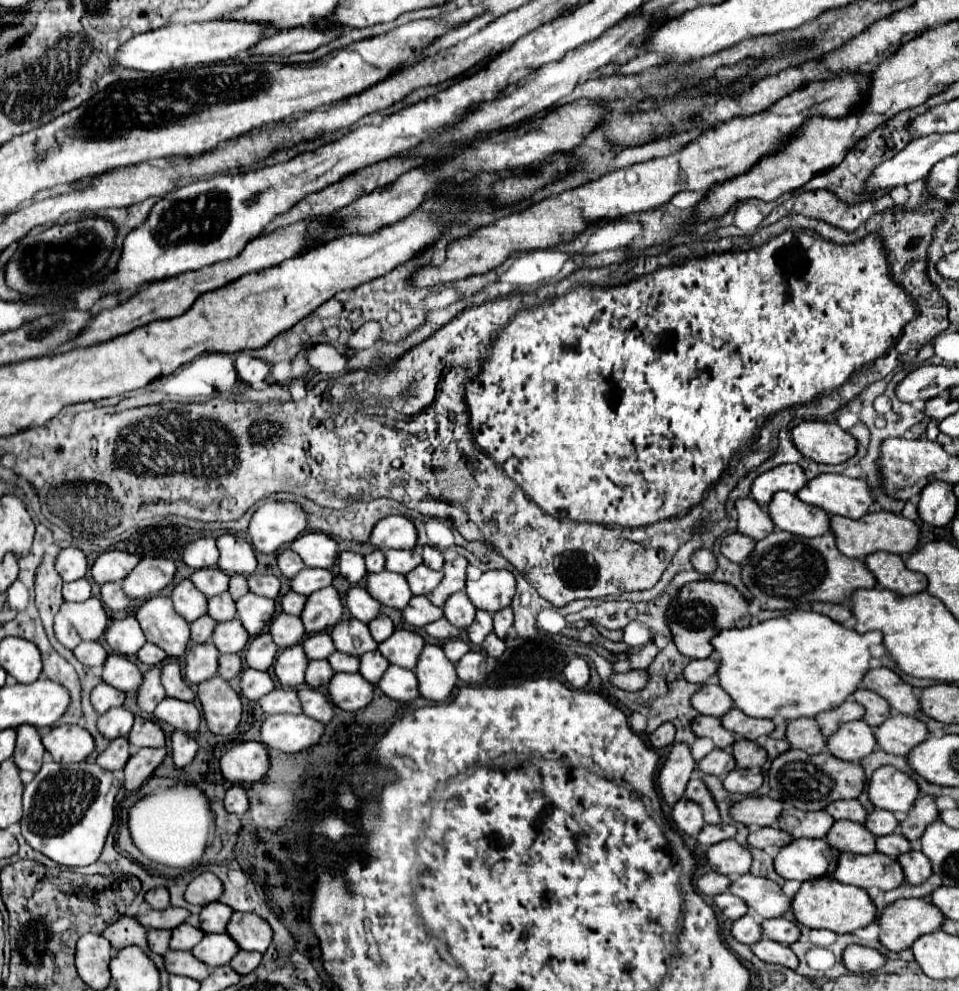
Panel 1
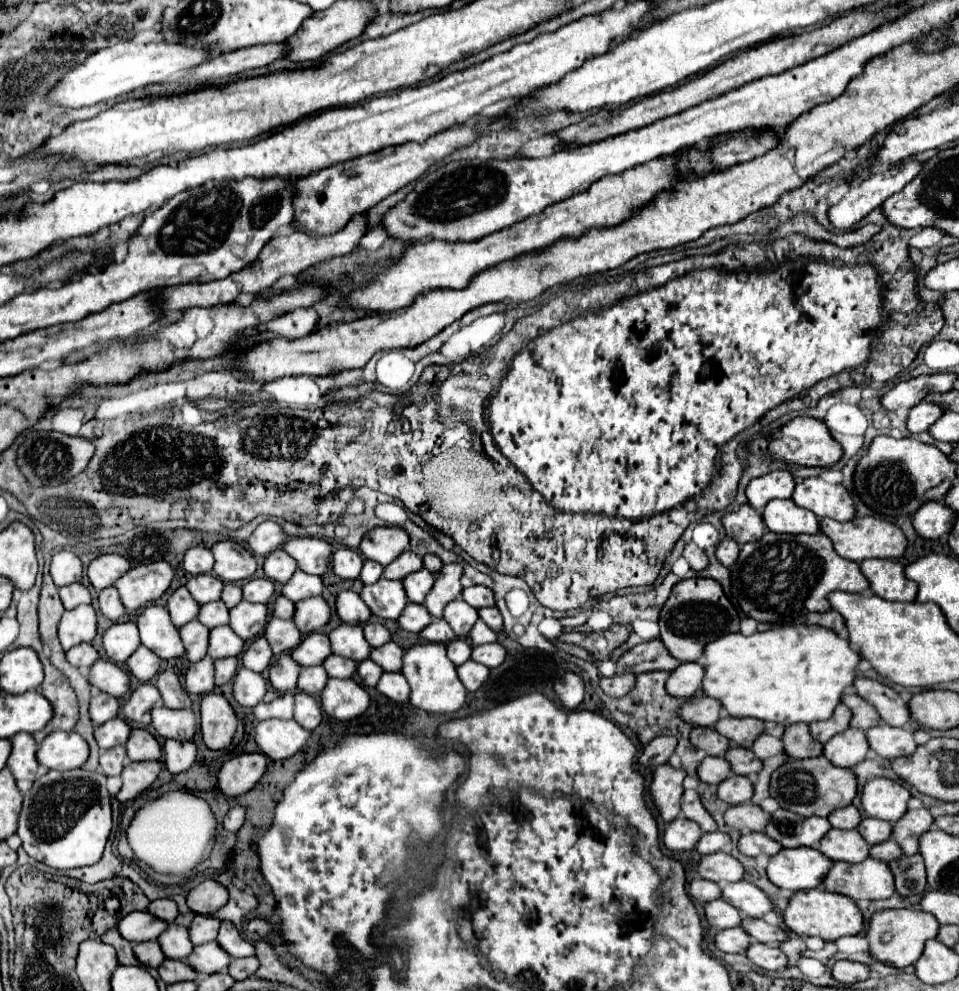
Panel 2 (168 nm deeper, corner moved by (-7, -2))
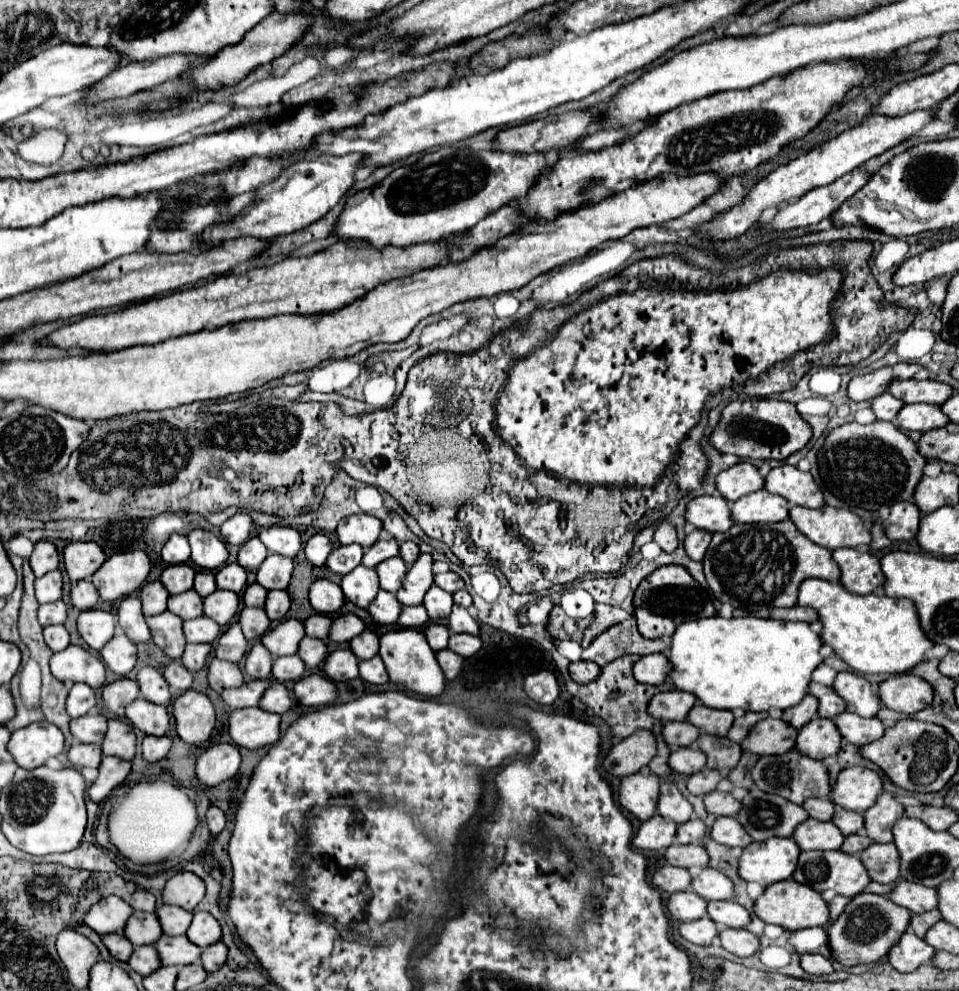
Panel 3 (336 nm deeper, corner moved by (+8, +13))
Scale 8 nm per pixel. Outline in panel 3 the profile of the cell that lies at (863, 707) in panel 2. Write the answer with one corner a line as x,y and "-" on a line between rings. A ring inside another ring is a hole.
811,683
809,685
809,693
819,699
819,709
817,709
819,717
835,719
839,713
843,713
847,709
845,701
831,687
825,687
825,685
819,685
819,683

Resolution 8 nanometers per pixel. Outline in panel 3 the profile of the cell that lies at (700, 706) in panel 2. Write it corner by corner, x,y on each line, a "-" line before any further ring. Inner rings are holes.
685,691
657,693
649,701
649,715
659,721
685,721
687,713
695,705
695,697

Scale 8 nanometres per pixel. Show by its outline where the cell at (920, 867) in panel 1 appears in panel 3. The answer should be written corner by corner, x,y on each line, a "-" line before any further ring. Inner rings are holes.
871,843
859,853
859,859
865,865
871,881
893,883
899,879
899,853
893,843

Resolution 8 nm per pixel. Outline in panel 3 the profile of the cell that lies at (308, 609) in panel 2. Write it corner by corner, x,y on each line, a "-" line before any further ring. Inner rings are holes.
269,591
267,593
267,601
265,601
265,611
267,611
267,617
271,621
281,621
285,619
287,611
289,611
289,605
291,605
291,599
287,595
287,591

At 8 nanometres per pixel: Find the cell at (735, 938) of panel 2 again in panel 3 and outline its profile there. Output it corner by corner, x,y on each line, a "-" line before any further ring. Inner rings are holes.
701,917
697,921
681,923
679,935
695,945
711,945
717,939
717,925
709,917

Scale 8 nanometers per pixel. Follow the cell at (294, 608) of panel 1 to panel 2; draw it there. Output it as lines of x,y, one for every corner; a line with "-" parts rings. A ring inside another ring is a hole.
278,596
276,602
274,602
274,608
272,608
272,614
278,616
278,618
292,618
296,612
296,606
292,600
288,600
286,596

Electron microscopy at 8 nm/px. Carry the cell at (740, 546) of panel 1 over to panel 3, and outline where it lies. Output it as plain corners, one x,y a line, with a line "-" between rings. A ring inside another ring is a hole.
693,531
685,537
683,545
685,545
685,553
693,559
693,561
703,561
703,555
709,547
709,541
711,541
711,533
705,533
705,531

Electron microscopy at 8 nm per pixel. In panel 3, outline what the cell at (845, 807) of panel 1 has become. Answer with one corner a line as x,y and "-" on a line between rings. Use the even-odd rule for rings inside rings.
809,799
803,803
805,811
813,817
813,819
819,819
819,821
831,821
833,817
833,811
835,811
835,805
831,799

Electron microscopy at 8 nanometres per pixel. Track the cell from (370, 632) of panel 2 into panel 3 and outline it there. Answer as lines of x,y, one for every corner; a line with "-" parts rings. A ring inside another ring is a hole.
339,615
333,619
333,631
329,631
331,643
345,643
351,641
355,635
363,633
365,625
355,615

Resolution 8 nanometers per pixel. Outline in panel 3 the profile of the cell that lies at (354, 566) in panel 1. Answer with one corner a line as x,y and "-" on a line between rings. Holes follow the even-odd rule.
317,533
303,545
303,551
305,551
305,557
307,557
309,563
323,565
327,561
329,553
333,551
333,543
331,543
331,539
327,535

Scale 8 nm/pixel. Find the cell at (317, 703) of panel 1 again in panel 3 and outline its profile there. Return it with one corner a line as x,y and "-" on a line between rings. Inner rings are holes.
273,681
269,689
265,689
263,697
261,697
261,705
259,705
263,711
269,711
269,713
285,713
289,707
291,707
291,695
289,691
285,689
283,683
279,681

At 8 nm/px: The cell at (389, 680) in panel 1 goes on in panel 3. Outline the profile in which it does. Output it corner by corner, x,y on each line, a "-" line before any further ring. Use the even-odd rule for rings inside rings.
373,657
367,661
359,661
359,675
361,679
365,679
367,683
373,685
383,685
389,681
387,673
385,673
385,665
381,665
381,657

